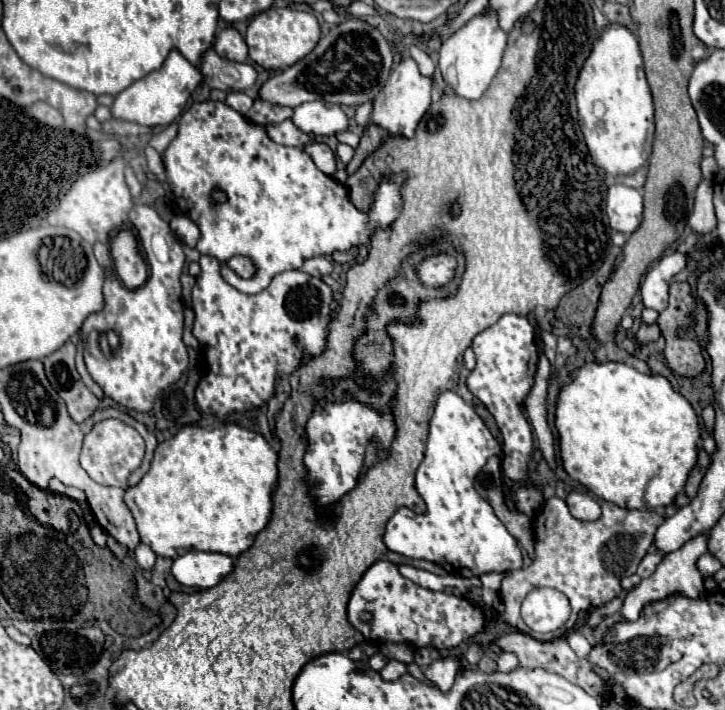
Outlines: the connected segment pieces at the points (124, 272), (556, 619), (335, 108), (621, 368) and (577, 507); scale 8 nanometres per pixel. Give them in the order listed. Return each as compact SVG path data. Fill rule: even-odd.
M119 229L111 241L111 257L117 277L125 287L141 287L147 281L147 263L139 255L139 245L135 245L135 235L127 235L127 229Z
M535 589L521 607L525 623L539 633L549 633L561 627L571 613L569 601L563 593L555 589ZM539 593L539 595L537 595Z
M303 103L295 107L291 121L295 127L299 127L303 133L313 133L313 135L337 135L339 131L347 129L347 115L339 105L331 103Z
M587 361L581 367L575 369L575 373L571 375L571 381L559 387L559 395L557 395L557 405L555 405L555 429L559 433L559 449L561 449L561 461L563 461L563 469L567 471L567 475L571 479L577 479L583 487L587 487L593 495L615 503L623 509L655 509L655 507L665 507L669 503L673 503L675 495L683 489L689 471L693 469L695 461L697 461L697 441L699 441L699 425L697 425L697 415L693 411L693 407L687 403L685 397L681 397L677 391L673 391L671 383L665 377L659 375L643 375L639 371L635 371L633 367L625 365L625 363L597 363L597 361Z
M571 491L569 497L565 499L567 507L571 511L571 515L575 515L575 519L583 519L583 521L595 521L601 515L601 505L599 501L583 491Z

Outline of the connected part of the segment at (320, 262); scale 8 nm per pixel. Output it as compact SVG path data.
M315 257L315 259L307 259L301 269L313 277L323 277L333 271L333 263L327 257Z

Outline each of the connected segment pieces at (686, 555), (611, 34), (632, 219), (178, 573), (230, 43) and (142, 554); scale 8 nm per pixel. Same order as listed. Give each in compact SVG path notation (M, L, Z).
M699 535L693 537L691 541L687 541L679 551L667 553L663 555L663 563L655 569L655 573L647 579L643 579L635 589L631 589L625 595L625 605L621 609L623 617L629 621L639 619L639 613L643 611L645 605L655 603L659 599L667 599L667 595L687 595L689 599L699 599L705 595L705 587L703 587L703 577L695 567L695 561L699 555L703 555L707 551L707 535Z
M609 25L593 43L593 51L575 85L575 99L579 107L579 125L597 167L617 177L631 175L645 165L645 145L649 136L653 141L655 132L654 106L645 81L637 37L629 29Z
M613 185L607 195L609 225L615 231L631 235L639 229L643 219L643 197L637 189L625 185Z
M187 551L173 561L173 577L187 587L215 587L233 569L233 559L213 551Z
M225 27L215 39L215 53L229 61L247 61L247 43L235 27Z
M139 545L137 549L135 549L135 561L145 569L145 571L153 571L155 569L155 559L157 559L157 555L147 547L147 545Z

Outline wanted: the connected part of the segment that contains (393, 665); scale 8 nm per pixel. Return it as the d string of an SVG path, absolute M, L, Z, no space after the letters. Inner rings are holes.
M389 661L381 671L379 675L383 675L383 679L399 679L401 675L407 673L407 665L401 663L401 661Z

